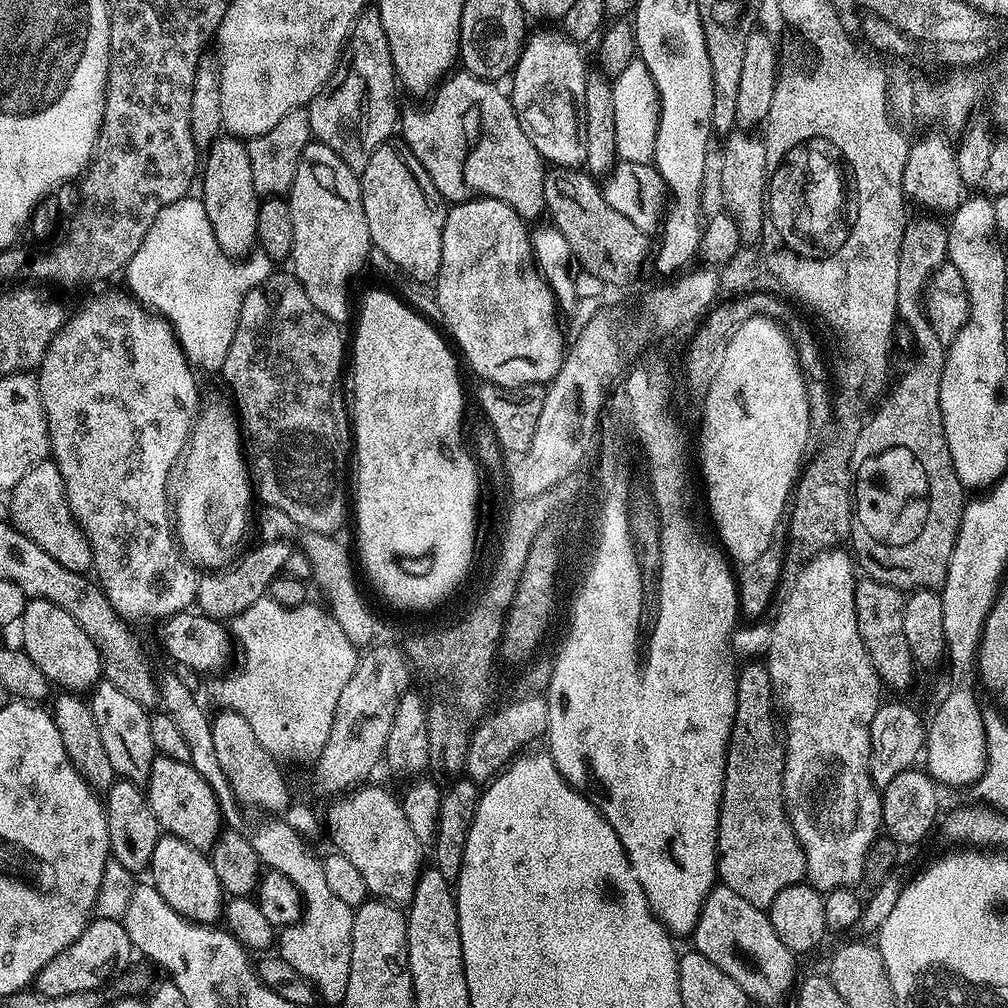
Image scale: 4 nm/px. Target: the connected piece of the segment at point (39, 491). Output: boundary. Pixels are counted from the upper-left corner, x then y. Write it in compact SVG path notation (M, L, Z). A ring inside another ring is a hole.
M51 458L26 470L26 474L22 474L22 482L14 485L7 500L12 527L42 546L42 550L46 550L46 554L50 554L54 562L58 562L66 570L81 574L92 568L92 547L70 510L62 474Z

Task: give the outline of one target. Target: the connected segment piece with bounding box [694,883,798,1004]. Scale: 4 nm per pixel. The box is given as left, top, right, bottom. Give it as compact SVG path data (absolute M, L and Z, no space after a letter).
M717 883L706 898L696 923L694 939L695 951L710 958L722 974L730 974L730 978L742 986L749 1001L776 1004L788 991L791 993L797 983L797 957L784 945L782 938L774 934L767 911L750 906L746 898L738 898L734 890L722 883Z

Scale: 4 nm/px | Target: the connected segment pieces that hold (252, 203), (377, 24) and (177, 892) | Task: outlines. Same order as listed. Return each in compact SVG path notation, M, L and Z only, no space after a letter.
M221 134L206 150L205 156L208 157L205 160L203 157L202 160L202 179L198 184L198 196L206 206L210 230L214 230L214 238L218 238L218 246L222 246L226 255L243 258L257 247L256 227L261 201L261 197L254 190L254 177L250 175L248 145L243 139L231 134Z
M369 6L361 16L356 17L332 77L306 106L313 137L319 143L330 146L330 150L334 150L334 154L338 154L338 158L342 158L352 172L364 172L374 150L389 143L397 131L396 92L398 81L390 42L386 38L386 30L382 30L380 10Z
M161 835L158 846L154 846L150 883L176 913L195 924L215 925L224 915L226 895L214 874L209 857L201 849L182 842L177 836Z

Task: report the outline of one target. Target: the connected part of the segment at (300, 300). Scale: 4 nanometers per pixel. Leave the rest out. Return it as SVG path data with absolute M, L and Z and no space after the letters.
M273 271L258 286L251 288L242 302L242 310L238 318L238 326L234 330L234 338L230 342L230 350L226 350L226 358L222 375L236 399L234 411L238 417L240 431L242 433L242 447L246 453L246 459L250 469L250 479L255 495L269 509L279 514L290 514L294 518L297 529L305 533L321 532L323 536L331 536L339 533L339 528L344 524L344 511L349 511L350 500L344 497L344 475L350 472L350 420L346 415L346 400L340 397L340 371L346 368L346 336L340 333L341 325L337 321L326 318L310 298L306 298L306 290L296 281L291 271Z

